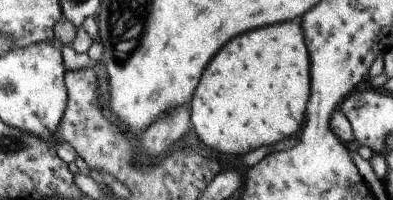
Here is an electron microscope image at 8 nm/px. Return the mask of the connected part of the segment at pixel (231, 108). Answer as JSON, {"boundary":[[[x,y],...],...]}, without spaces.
{"boundary":[[[280,23],[230,41],[208,63],[190,101],[190,119],[196,135],[204,145],[224,155],[246,155],[258,147],[272,145],[291,137],[305,122],[310,101],[310,55],[306,51],[302,29],[296,23]]]}

